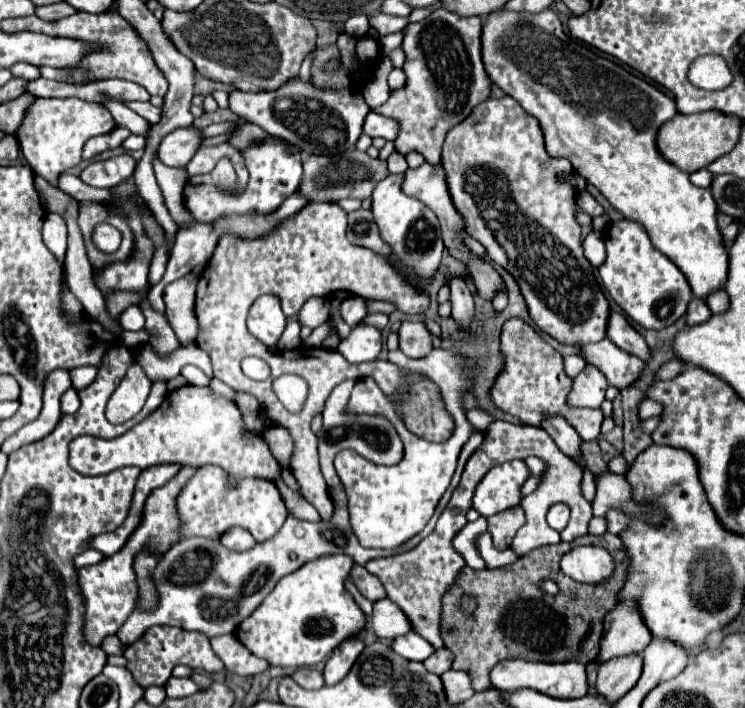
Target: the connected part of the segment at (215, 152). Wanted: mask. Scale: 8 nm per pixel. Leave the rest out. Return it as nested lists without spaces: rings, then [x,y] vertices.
[[[227,142],[219,144],[219,146],[203,146],[203,148],[199,148],[199,152],[193,156],[185,167],[188,178],[209,174],[215,168],[215,162],[219,162],[219,158],[223,158],[223,156],[229,156],[231,162],[233,162],[233,168],[235,168],[237,174],[238,187],[246,187],[249,181],[249,172],[243,166],[243,154],[235,146],[227,146]]]

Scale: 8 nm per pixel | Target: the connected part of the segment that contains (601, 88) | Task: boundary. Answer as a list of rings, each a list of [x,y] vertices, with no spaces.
[[[551,8],[539,14],[509,10],[491,12],[483,22],[481,46],[483,66],[489,72],[487,76],[507,96],[515,98],[527,114],[539,120],[549,156],[571,160],[573,170],[593,184],[625,218],[641,222],[653,246],[683,270],[695,296],[703,298],[715,288],[725,286],[729,258],[717,228],[717,204],[711,196],[711,190],[693,186],[689,174],[667,162],[657,150],[659,128],[677,114],[677,106],[667,94],[567,36]]]

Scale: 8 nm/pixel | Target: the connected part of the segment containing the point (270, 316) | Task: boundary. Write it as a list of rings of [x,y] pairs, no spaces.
[[[261,296],[253,302],[253,308],[247,316],[247,330],[265,346],[275,348],[283,330],[285,330],[287,318],[281,310],[281,302],[277,296]]]

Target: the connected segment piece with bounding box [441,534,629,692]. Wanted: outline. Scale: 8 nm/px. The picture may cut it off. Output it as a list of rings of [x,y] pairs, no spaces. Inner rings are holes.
[[[603,534],[603,536],[581,536],[575,542],[561,542],[555,546],[541,546],[535,548],[529,556],[521,556],[515,564],[505,568],[485,568],[485,570],[471,570],[465,566],[459,574],[457,584],[443,596],[443,624],[441,636],[445,648],[455,654],[453,668],[463,670],[471,676],[473,688],[477,692],[487,690],[491,686],[489,672],[501,660],[509,658],[523,658],[523,660],[539,660],[539,662],[593,662],[599,656],[599,642],[603,636],[603,618],[605,614],[617,604],[617,596],[625,584],[629,572],[629,560],[625,556],[625,546],[619,536]],[[581,544],[603,546],[611,552],[617,562],[617,570],[609,582],[587,586],[575,580],[569,580],[561,568],[559,560],[571,548]],[[541,580],[555,580],[559,586],[557,596],[549,596],[541,592]],[[471,594],[477,602],[473,614],[463,614],[461,610],[461,596]],[[591,636],[591,652],[583,650],[583,644]]]

